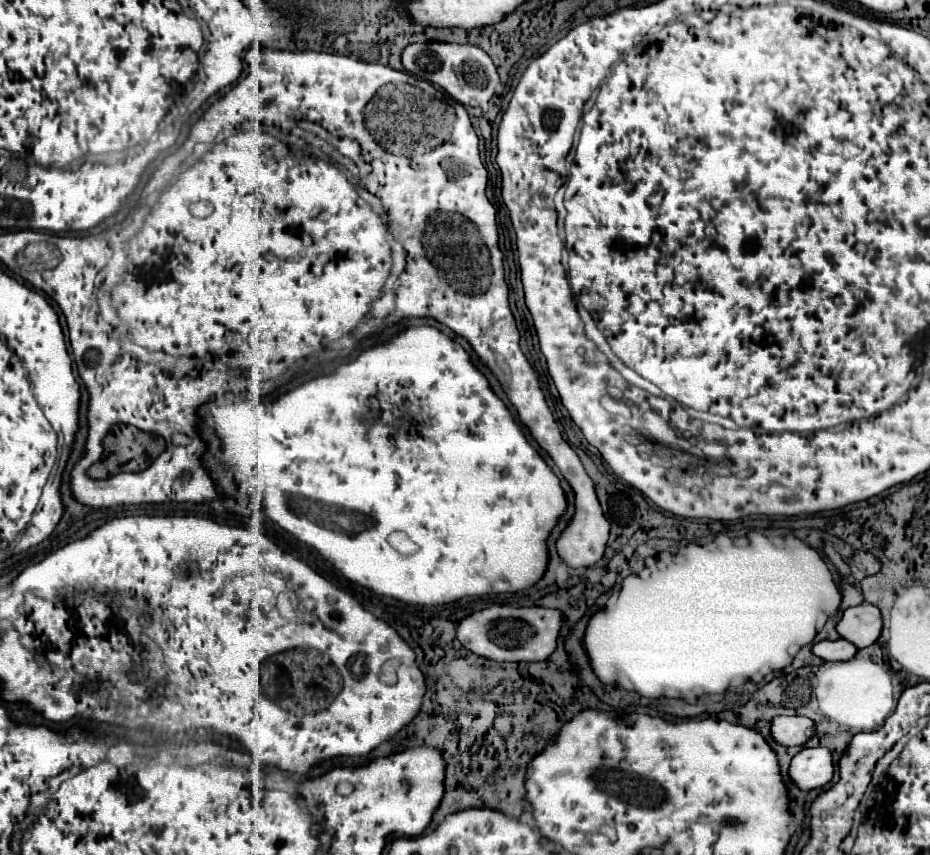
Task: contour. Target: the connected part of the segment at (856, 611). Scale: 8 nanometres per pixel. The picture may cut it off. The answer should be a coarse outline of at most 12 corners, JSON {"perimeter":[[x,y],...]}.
{"perimeter":[[870,603],[850,607],[836,623],[842,639],[858,649],[876,643],[880,609]]}

